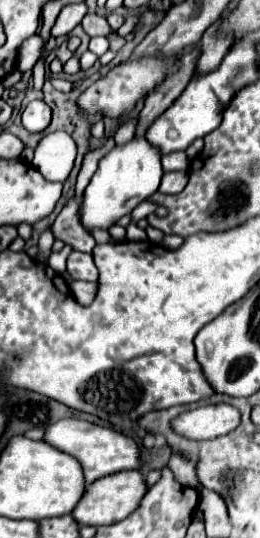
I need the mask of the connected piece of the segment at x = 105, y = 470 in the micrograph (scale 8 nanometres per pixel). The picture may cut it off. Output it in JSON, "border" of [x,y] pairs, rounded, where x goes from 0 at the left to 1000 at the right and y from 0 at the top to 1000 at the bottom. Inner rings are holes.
{"border":[[[300,777],[223,781],[215,788],[177,796],[169,818],[192,829],[285,848],[315,862],[338,900],[354,900],[385,885],[423,885],[423,881],[446,881],[446,877],[469,877],[469,874],[538,874],[554,866],[546,836],[515,822],[515,814],[500,814],[469,803],[446,803],[431,796],[408,796],[408,792],[331,784],[331,781],[300,781]]]}

